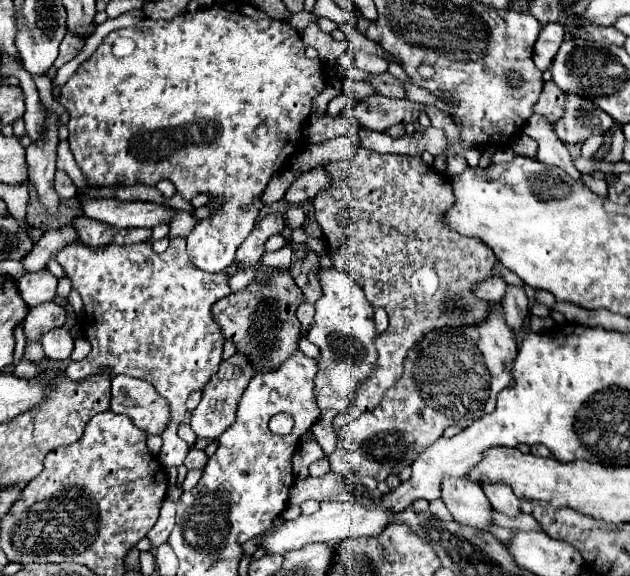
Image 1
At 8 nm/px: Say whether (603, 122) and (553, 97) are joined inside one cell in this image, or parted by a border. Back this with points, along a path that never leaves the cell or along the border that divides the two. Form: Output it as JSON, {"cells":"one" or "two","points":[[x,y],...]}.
{"cells":"two","points":[[552,123],[557,122],[564,115],[565,93]]}

